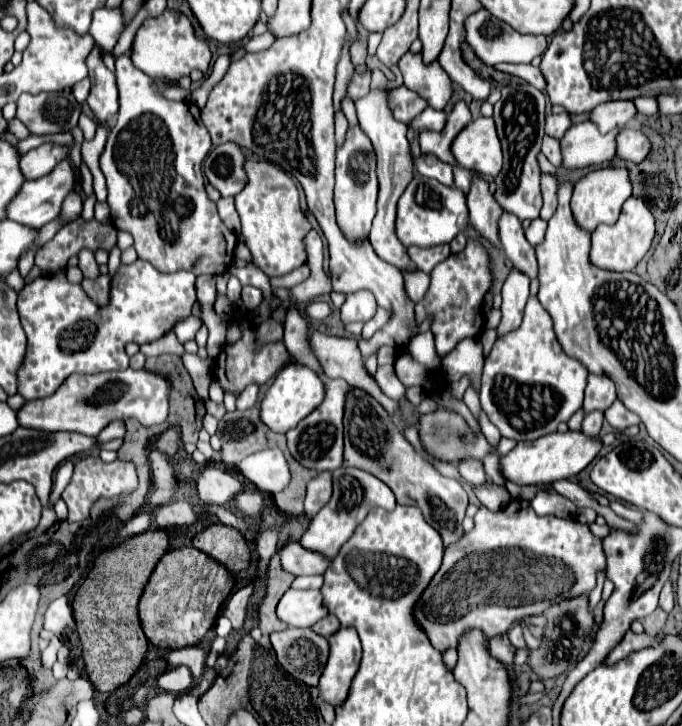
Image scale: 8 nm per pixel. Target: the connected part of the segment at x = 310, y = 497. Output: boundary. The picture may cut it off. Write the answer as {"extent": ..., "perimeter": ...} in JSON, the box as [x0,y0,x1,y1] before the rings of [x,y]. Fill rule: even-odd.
{"extent":[304,472,332,516],"perimeter":[[[320,472],[314,480],[308,482],[304,512],[308,516],[314,516],[330,500],[330,496],[332,496],[332,474]]]}

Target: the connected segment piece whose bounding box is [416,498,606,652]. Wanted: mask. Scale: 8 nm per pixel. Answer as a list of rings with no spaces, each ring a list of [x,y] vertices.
[[[514,498],[498,512],[480,506],[474,522],[474,530],[466,532],[460,544],[446,548],[442,568],[416,606],[420,626],[440,652],[450,646],[456,648],[458,638],[468,628],[480,628],[492,638],[508,632],[522,618],[542,614],[562,600],[590,594],[598,572],[606,570],[602,538],[592,534],[590,524],[552,514],[538,516],[528,500]]]

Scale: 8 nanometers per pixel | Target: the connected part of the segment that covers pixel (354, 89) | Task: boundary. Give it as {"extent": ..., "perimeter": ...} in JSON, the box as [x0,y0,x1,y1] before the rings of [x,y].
{"extent":[348,70,372,100],"perimeter":[[[366,70],[364,74],[354,72],[354,76],[352,76],[350,82],[348,82],[348,96],[350,96],[352,100],[364,98],[364,96],[370,92],[370,82],[372,82],[372,72],[370,72],[370,70]]]}

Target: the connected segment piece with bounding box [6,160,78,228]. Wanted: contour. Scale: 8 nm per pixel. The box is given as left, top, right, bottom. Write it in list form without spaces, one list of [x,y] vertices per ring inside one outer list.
[[[64,160],[50,174],[46,174],[46,176],[42,176],[38,180],[24,182],[24,188],[20,190],[20,196],[16,196],[16,200],[12,200],[12,204],[8,206],[8,216],[6,218],[10,218],[10,220],[14,220],[18,224],[24,224],[24,226],[42,228],[44,224],[52,222],[56,216],[60,216],[62,202],[66,200],[68,194],[76,192],[76,188],[78,188],[76,170],[72,168],[72,164],[68,160]]]

